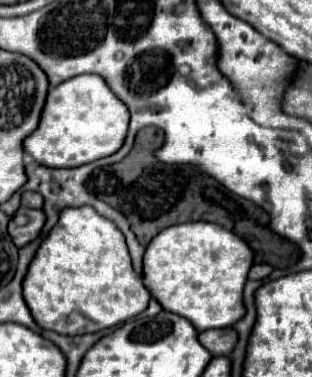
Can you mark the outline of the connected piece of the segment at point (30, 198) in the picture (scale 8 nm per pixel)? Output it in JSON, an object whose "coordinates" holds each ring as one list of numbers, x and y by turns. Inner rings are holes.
{"coordinates":[[25,192,21,196,21,206,29,206,29,208,41,208,43,206,43,196,37,192]]}

